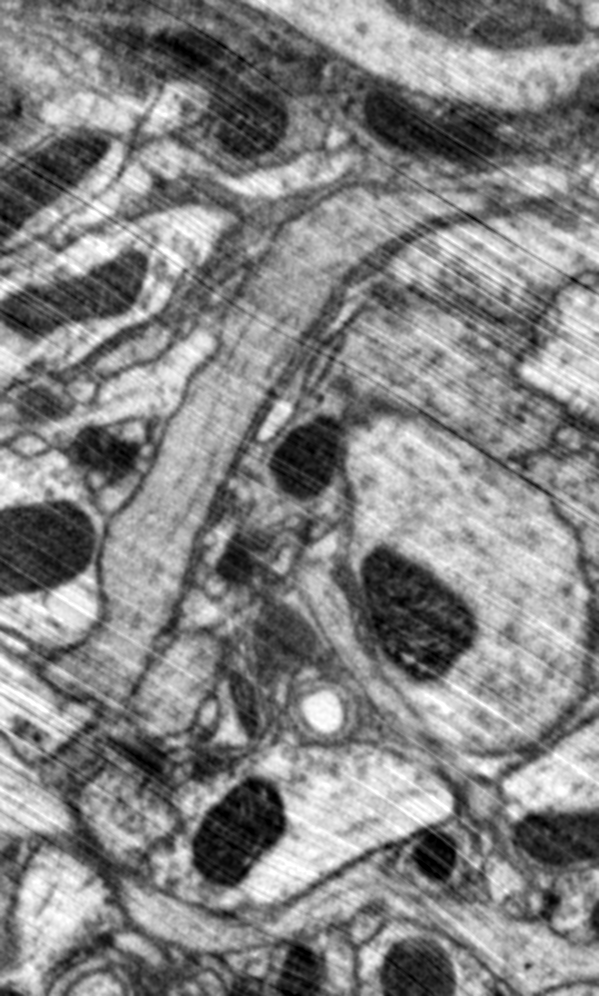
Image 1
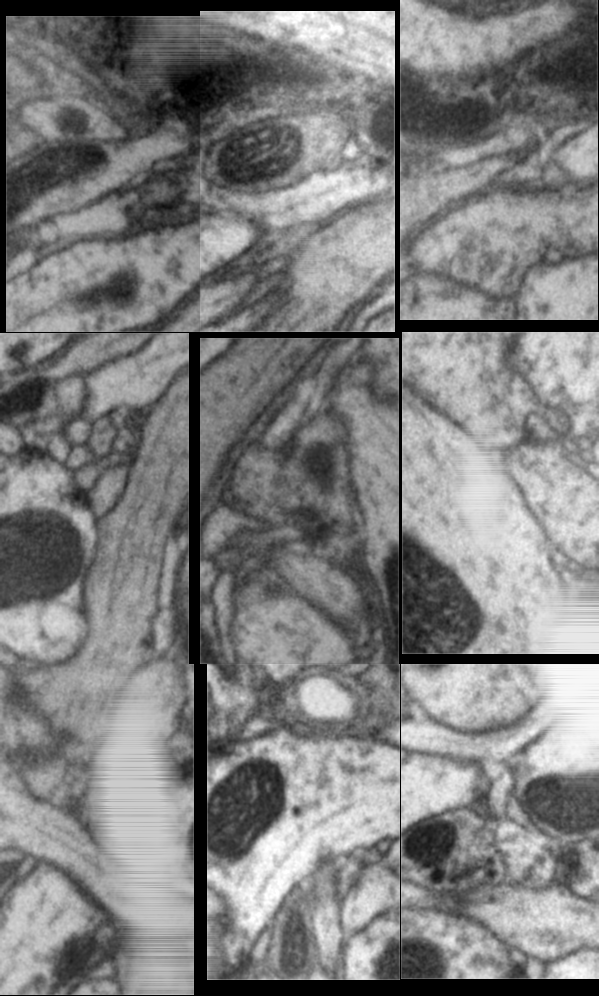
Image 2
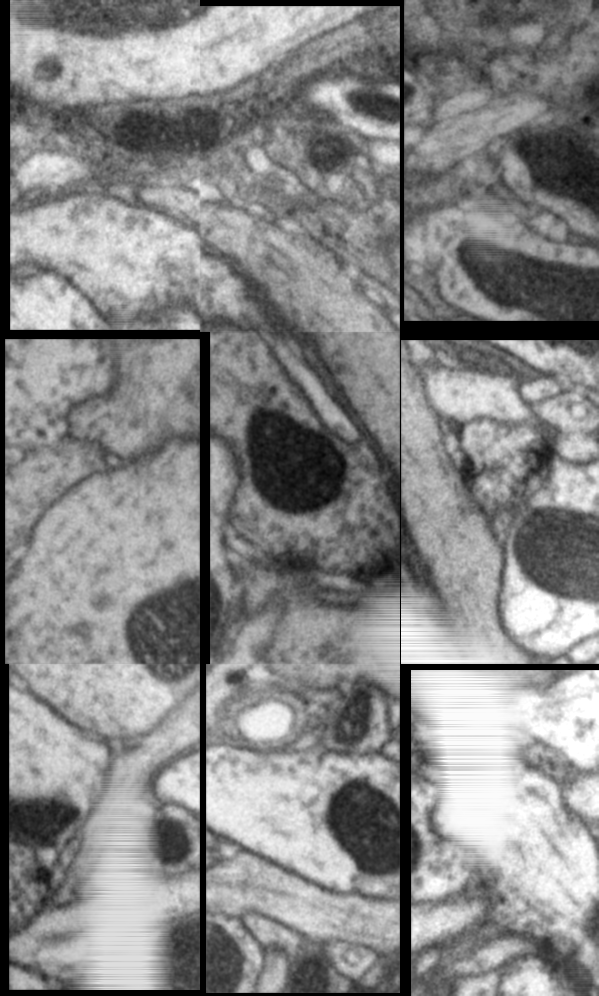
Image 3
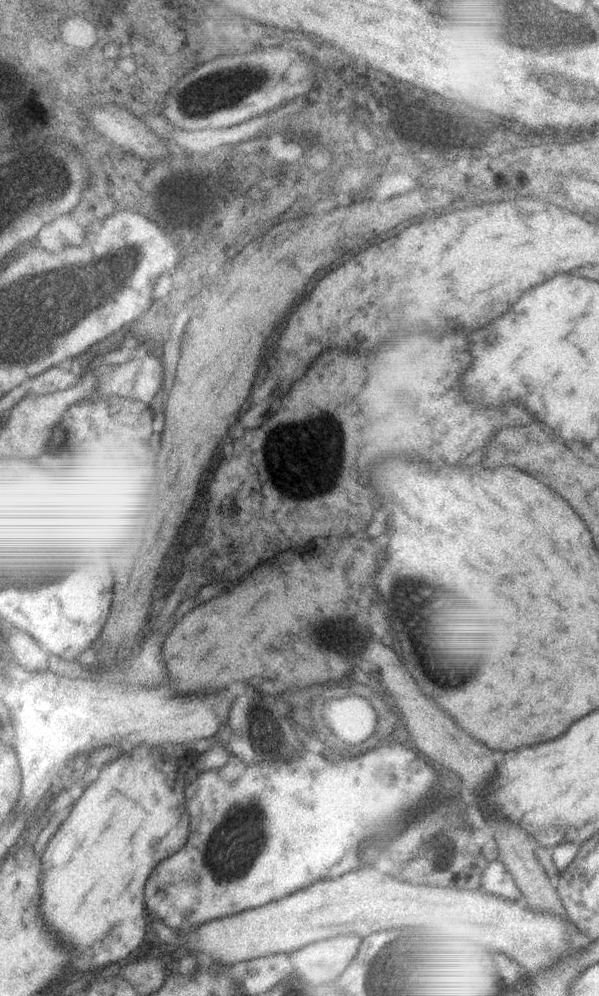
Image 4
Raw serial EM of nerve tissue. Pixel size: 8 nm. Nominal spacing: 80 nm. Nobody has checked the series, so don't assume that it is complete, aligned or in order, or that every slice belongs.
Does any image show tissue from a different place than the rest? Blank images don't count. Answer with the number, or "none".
none

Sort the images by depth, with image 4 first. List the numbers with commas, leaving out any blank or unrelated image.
4, 3, 1, 2

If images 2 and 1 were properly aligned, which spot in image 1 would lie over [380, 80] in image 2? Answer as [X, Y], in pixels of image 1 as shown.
[367, 66]

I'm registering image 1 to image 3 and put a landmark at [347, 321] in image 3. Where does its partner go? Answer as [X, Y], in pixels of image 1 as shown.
[247, 311]

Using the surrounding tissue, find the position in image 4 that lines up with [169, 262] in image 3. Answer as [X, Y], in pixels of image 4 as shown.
[425, 268]

